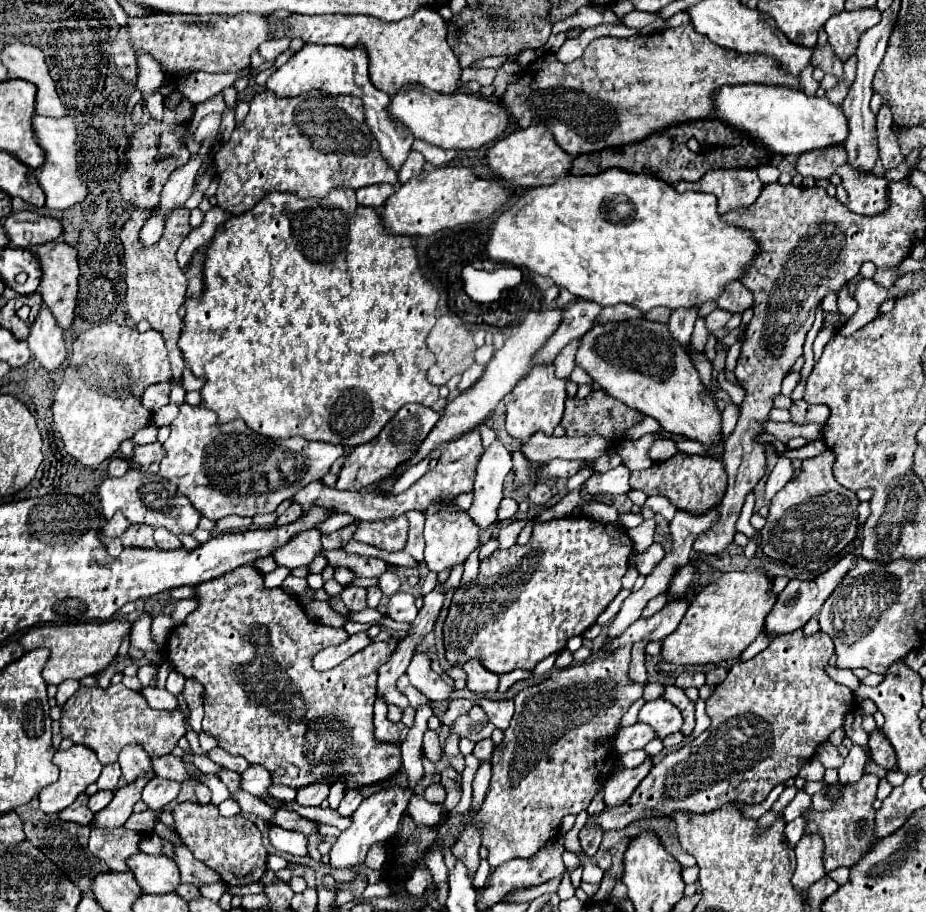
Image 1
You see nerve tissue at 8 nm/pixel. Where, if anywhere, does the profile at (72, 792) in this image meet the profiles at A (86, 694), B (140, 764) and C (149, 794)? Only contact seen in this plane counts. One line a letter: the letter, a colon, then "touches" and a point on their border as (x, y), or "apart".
A: touches (92, 751)
B: apart
C: apart

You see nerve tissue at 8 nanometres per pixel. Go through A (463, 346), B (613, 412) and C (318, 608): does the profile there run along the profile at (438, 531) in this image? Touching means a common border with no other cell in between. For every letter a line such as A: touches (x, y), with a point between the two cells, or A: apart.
A: apart
B: apart
C: apart

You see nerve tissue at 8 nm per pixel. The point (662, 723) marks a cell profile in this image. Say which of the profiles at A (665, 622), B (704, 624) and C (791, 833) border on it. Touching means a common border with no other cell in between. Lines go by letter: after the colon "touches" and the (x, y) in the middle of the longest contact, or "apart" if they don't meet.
A: apart
B: apart
C: apart

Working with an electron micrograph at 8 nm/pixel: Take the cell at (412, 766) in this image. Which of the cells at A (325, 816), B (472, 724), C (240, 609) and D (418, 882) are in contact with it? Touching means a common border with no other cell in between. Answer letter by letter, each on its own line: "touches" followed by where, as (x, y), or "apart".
A: apart
B: apart
C: touches (401, 757)
D: apart

